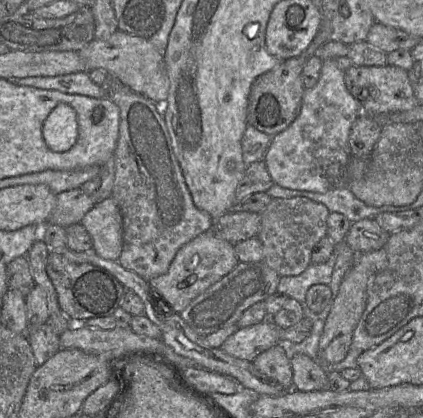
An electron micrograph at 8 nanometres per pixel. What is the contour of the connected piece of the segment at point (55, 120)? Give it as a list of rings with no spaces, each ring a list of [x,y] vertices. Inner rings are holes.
[[[66,103],[58,104],[45,119],[42,135],[51,150],[63,152],[70,149],[78,138],[76,111]]]

